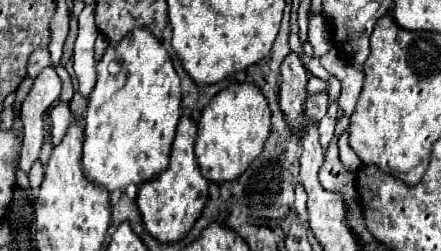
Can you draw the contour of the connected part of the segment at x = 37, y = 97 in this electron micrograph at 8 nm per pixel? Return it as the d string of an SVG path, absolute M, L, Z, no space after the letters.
M46 67L36 79L34 87L22 103L22 123L24 123L24 137L20 149L20 169L24 173L30 171L32 163L38 159L38 151L44 139L42 117L60 95L60 79L52 67Z

